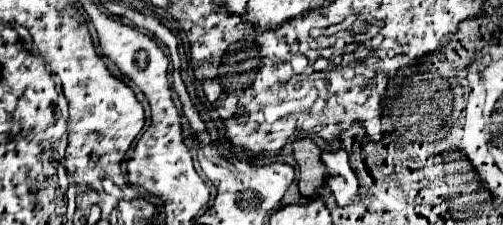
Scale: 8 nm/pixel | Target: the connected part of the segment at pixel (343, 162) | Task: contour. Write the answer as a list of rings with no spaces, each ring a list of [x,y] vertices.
[[[344,149],[322,151],[322,163],[326,165],[326,183],[332,189],[336,203],[346,207],[352,203],[358,193],[358,179],[348,163],[348,155]]]

